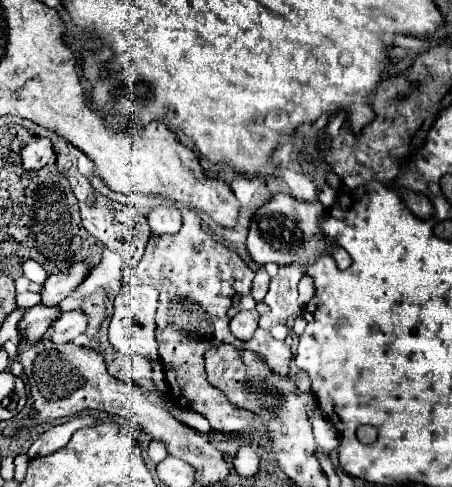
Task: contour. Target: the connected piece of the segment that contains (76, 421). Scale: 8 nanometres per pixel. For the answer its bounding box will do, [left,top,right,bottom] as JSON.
[28,415,102,459]

